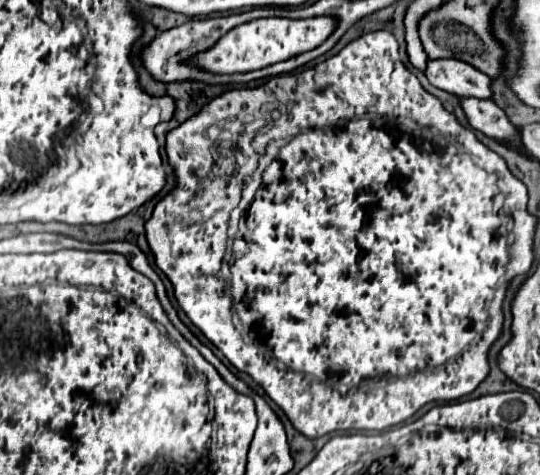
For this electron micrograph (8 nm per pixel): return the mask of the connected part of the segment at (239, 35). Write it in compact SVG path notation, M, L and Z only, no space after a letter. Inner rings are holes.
M318 16L308 20L290 20L290 18L260 18L246 22L234 30L230 30L226 36L218 40L210 52L202 52L194 58L194 64L198 68L218 72L218 74L234 74L234 72L250 72L258 68L266 68L270 64L288 60L292 56L298 56L302 52L308 52L316 46L320 46L336 28L336 20L330 16Z

